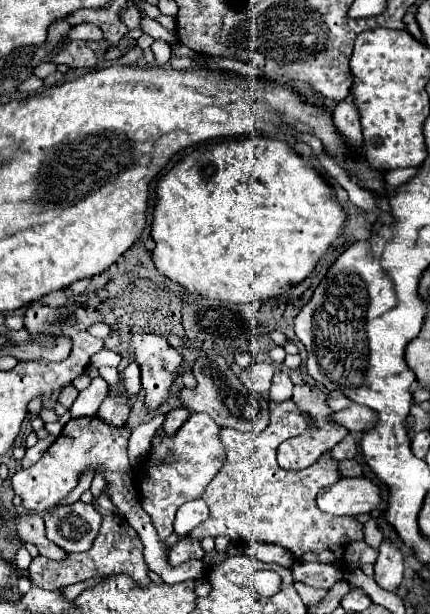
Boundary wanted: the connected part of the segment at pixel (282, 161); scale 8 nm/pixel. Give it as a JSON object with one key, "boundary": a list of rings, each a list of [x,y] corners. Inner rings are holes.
{"boundary":[[[249,135],[245,139],[229,139],[221,143],[211,143],[209,147],[195,149],[193,153],[185,155],[183,161],[179,161],[157,185],[157,203],[153,211],[153,227],[151,227],[151,237],[155,239],[157,247],[153,251],[153,261],[155,267],[169,277],[171,281],[177,281],[183,285],[189,293],[201,295],[207,299],[219,299],[219,301],[229,301],[229,303],[253,303],[253,301],[269,301],[275,299],[283,293],[287,293],[291,287],[307,279],[313,269],[317,267],[319,259],[329,251],[329,247],[341,237],[343,229],[347,223],[347,213],[343,211],[341,203],[335,197],[335,191],[319,177],[319,173],[305,161],[301,159],[285,141],[275,139],[275,137],[265,137],[265,135]]]}

